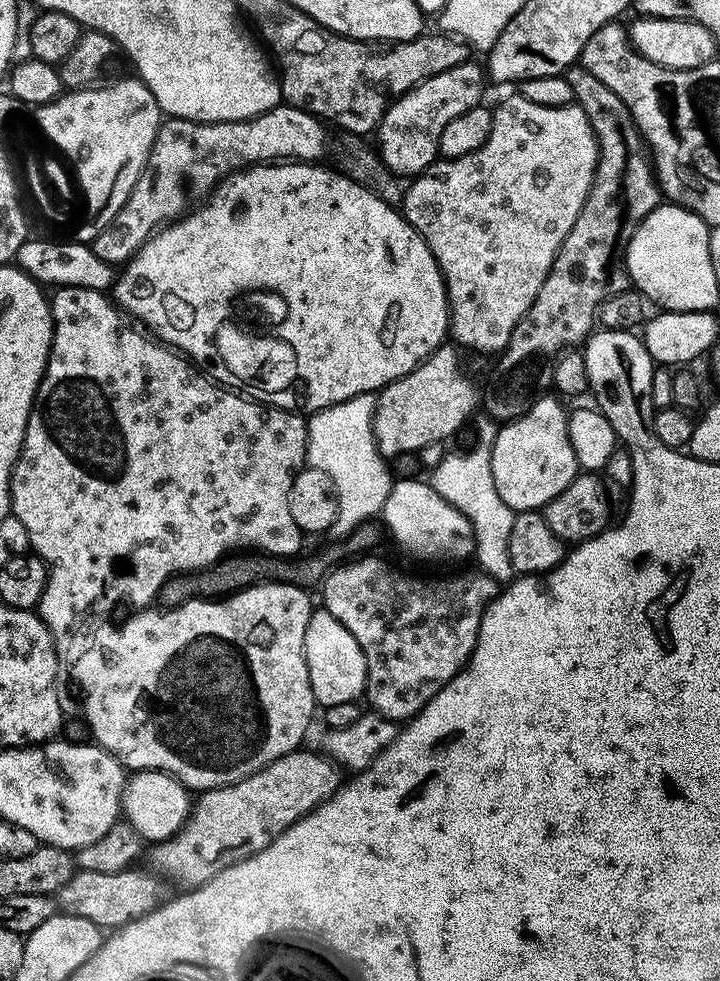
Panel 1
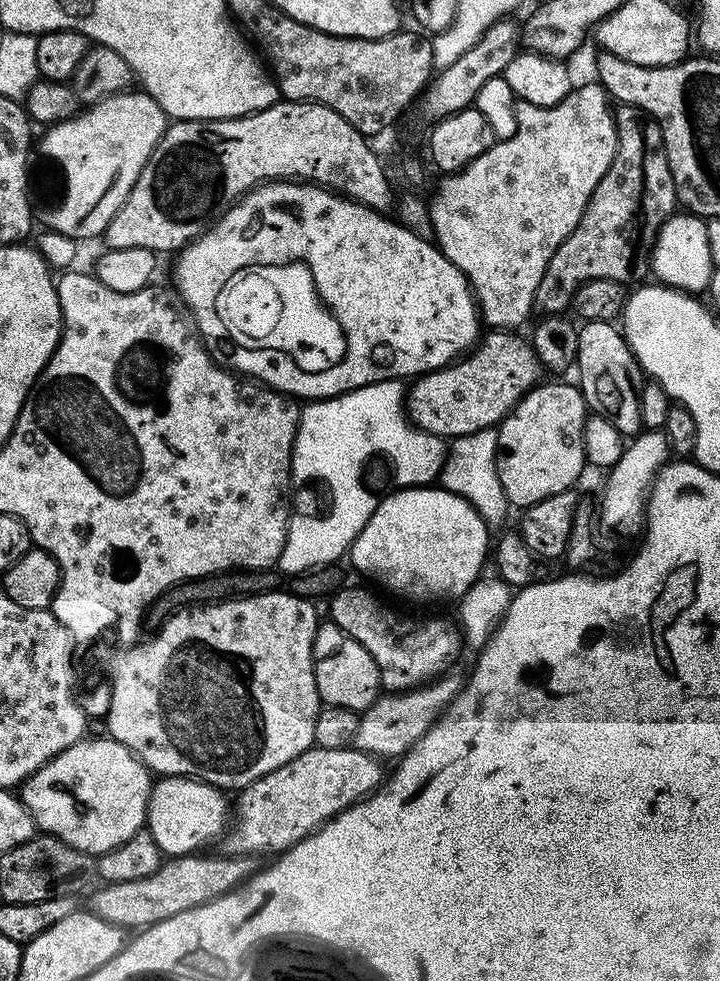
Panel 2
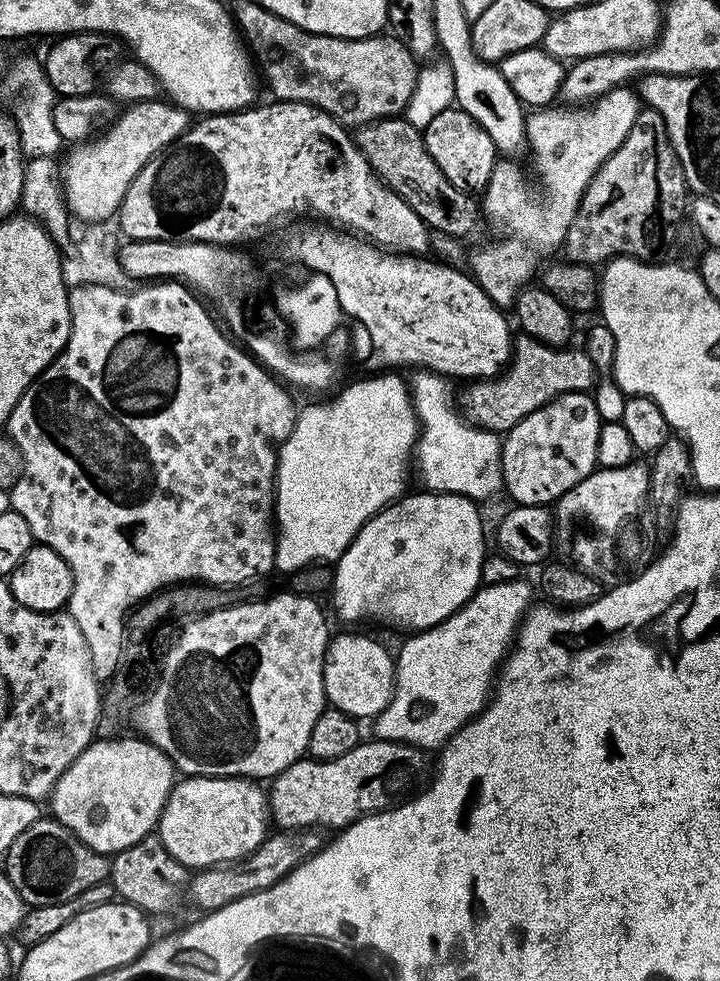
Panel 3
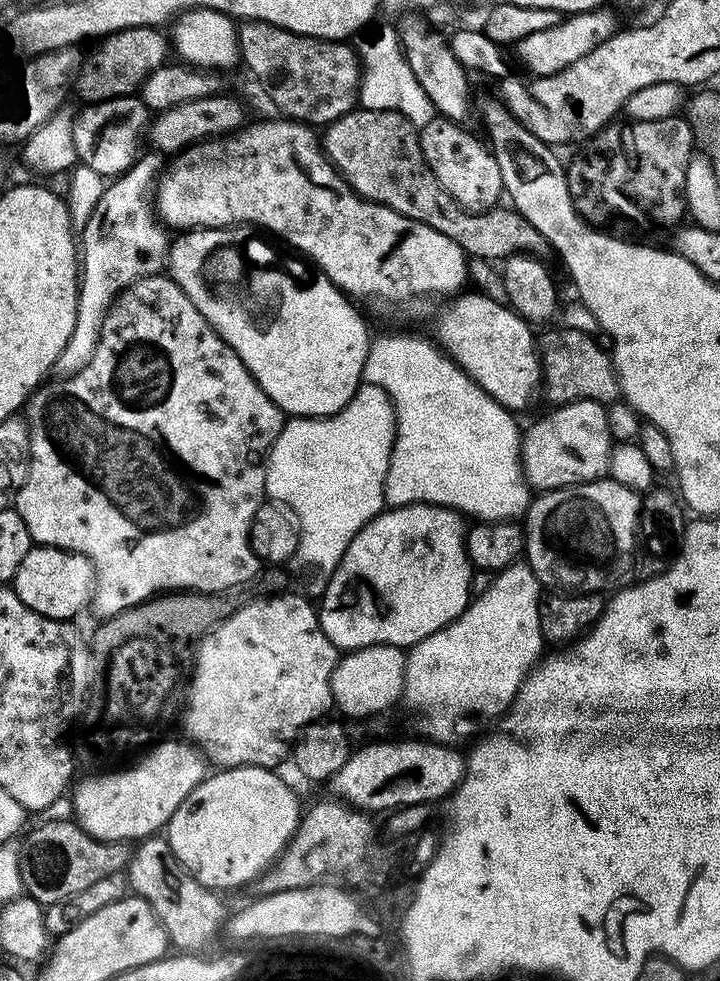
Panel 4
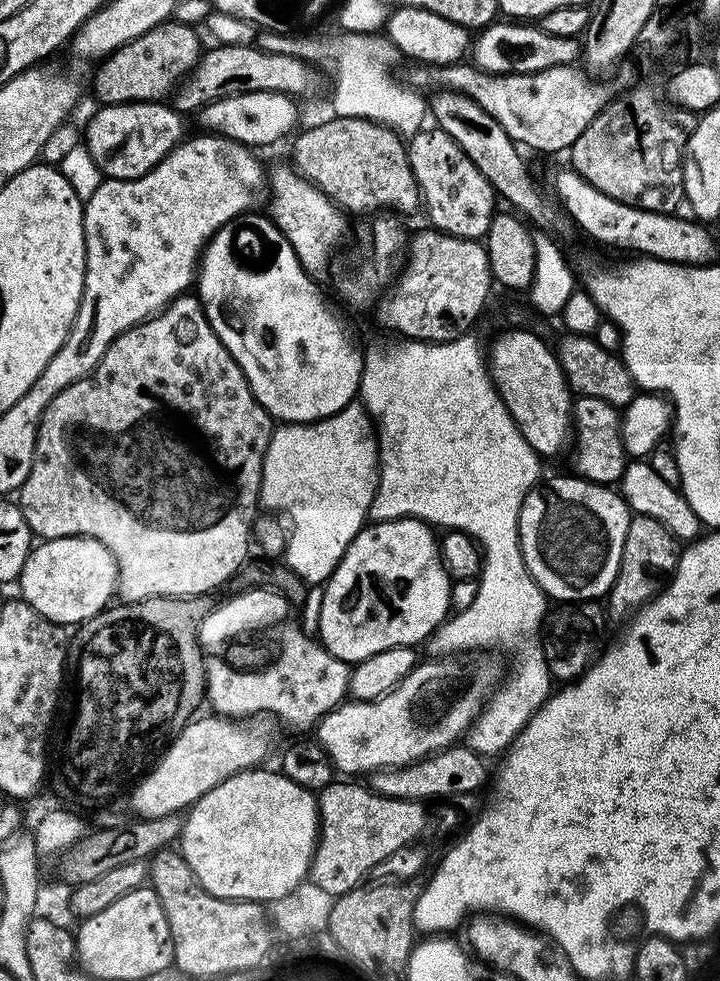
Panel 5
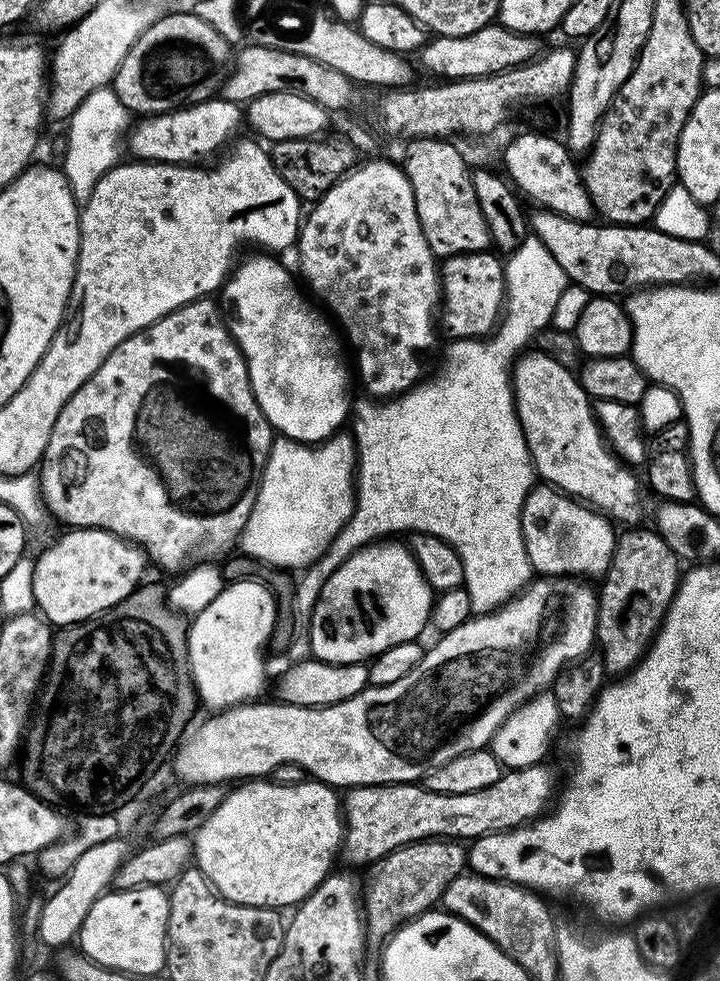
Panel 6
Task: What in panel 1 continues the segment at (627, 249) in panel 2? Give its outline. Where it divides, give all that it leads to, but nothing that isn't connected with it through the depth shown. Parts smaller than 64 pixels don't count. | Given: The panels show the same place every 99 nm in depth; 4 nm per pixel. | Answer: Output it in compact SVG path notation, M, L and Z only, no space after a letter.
M573 66L563 75L566 82L570 82L573 101L586 110L586 116L590 118L590 126L600 147L600 161L596 164L586 202L574 226L570 226L570 234L566 234L550 266L550 274L546 274L546 282L542 282L542 290L538 290L530 310L526 310L518 326L514 326L508 347L499 353L500 361L496 364L492 385L488 392L486 388L483 393L482 408L497 422L523 416L535 400L553 387L553 361L561 354L583 345L597 327L602 301L625 291L630 284L625 269L620 266L616 268L612 261L616 256L616 243L620 240L620 228L625 227L620 191L628 153L628 107L622 98L618 98L618 94L614 94L614 90L610 90L610 86L594 78L590 70Z

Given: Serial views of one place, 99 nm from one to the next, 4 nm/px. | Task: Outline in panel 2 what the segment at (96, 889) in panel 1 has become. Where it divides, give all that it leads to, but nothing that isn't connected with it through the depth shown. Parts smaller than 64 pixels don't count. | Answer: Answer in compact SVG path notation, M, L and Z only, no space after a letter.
M189 854L168 858L161 863L160 868L154 873L141 880L134 882L118 882L117 884L105 883L93 898L91 907L97 916L101 916L106 922L116 924L125 930L143 930L149 924L157 924L174 914L182 914L186 910L196 908L199 904L209 904L211 900L217 900L227 892L233 891L241 882L247 881L253 875L254 867L247 855L240 854L228 856L200 856L204 854Z

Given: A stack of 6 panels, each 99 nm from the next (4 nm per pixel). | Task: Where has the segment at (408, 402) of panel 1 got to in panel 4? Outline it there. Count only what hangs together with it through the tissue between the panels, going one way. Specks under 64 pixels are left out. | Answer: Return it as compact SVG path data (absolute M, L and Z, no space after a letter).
M563 326L557 329L544 337L541 335L538 340L542 357L542 396L549 400L549 405L559 406L575 400L593 400L605 406L617 403L621 390L616 366L611 355L596 345L597 337Z

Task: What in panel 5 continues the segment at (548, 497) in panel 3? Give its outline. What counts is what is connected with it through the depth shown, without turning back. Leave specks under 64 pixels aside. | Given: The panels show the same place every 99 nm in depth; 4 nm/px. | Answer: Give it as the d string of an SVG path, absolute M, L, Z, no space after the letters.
M576 396L572 405L572 426L574 429L574 448L576 444L575 475L596 484L619 485L630 455L624 449L625 433L620 430L620 412L610 402L602 398Z

